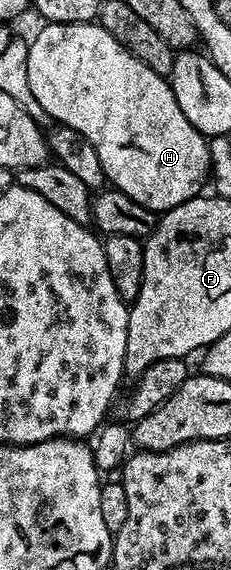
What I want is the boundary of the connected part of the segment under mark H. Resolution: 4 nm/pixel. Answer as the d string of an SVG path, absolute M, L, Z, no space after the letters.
M47 23L42 27L44 29L35 38L30 38L29 41L29 88L33 90L33 99L37 99L37 103L43 109L44 114L48 118L51 116L53 120L60 121L63 125L68 125L71 128L68 130L74 131L78 136L88 140L100 159L106 180L114 188L119 189L125 195L129 195L129 199L141 203L141 207L149 207L156 215L162 215L168 209L200 196L204 192L203 184L206 186L209 181L211 146L208 138L199 133L197 127L193 127L193 123L189 123L189 119L185 119L181 107L177 107L177 99L171 90L170 80L157 75L157 71L145 67L145 63L141 63L141 59L137 59L128 49L121 47L121 43L117 43L117 39L113 39L113 35L109 35L109 31L105 31L98 23L85 25L52 25Z

